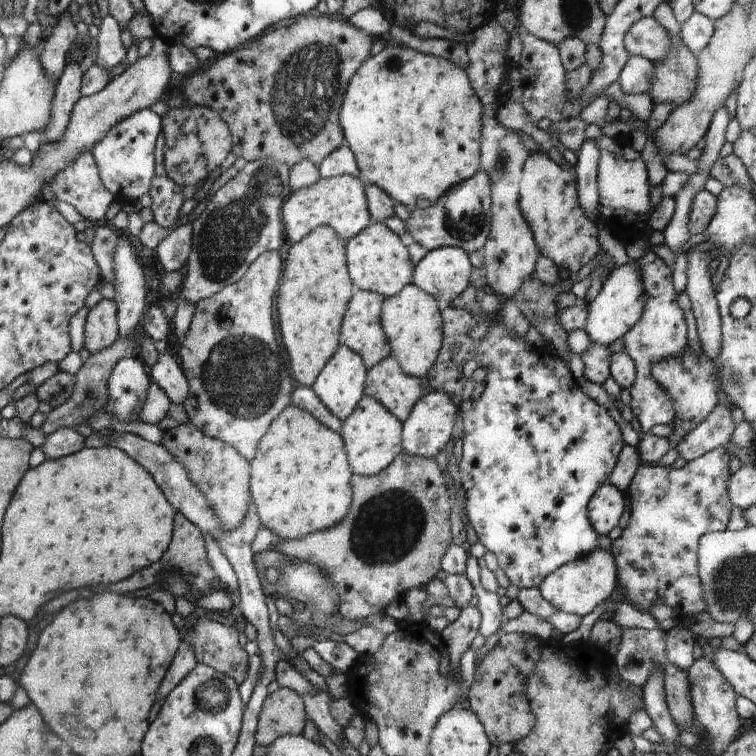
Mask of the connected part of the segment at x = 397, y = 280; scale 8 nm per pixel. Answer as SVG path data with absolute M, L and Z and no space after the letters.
M372 221L366 230L359 232L346 244L346 258L350 278L362 290L376 292L385 297L394 297L412 282L412 260L404 236L394 234L383 222Z

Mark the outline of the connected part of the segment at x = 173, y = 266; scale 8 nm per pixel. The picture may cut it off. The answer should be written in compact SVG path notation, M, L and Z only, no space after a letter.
M191 223L174 228L157 246L155 258L166 272L180 270L187 263L192 248Z

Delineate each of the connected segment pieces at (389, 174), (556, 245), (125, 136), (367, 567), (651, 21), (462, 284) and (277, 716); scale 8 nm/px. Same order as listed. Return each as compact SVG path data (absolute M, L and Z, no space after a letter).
M387 43L379 54L372 56L372 60L368 60L368 64L364 64L364 68L360 68L360 72L356 72L356 80L352 80L352 88L348 88L348 100L343 100L339 121L343 131L348 132L348 140L345 141L348 142L352 154L356 157L356 164L361 174L360 178L364 178L367 183L378 186L380 190L384 190L388 196L400 204L404 204L410 211L430 207L438 199L457 188L459 184L471 179L480 170L482 104L468 82L468 76L462 67L452 61L448 62L444 58L434 58L434 55L420 54L416 49L410 47Z
M536 150L524 162L523 178L519 182L519 207L534 233L539 252L550 256L557 269L566 268L572 276L588 264L601 245L598 243L597 223L590 221L578 204L576 177L572 165L557 164L544 150Z
M144 109L132 114L128 120L120 122L96 146L93 154L97 158L102 180L120 204L139 200L141 196L148 194L151 190L158 163L155 151L162 132L162 117L150 109Z
M402 452L390 466L374 476L355 475L351 480L352 488L355 490L355 502L352 503L346 519L328 530L314 532L298 540L280 539L278 542L276 548L280 553L310 562L312 566L316 565L328 574L330 582L337 586L340 594L338 613L344 618L364 620L366 616L370 616L370 604L364 602L364 592L402 588L402 596L406 596L410 588L425 588L440 572L440 560L443 560L442 556L447 554L452 544L452 534L450 534L452 498L450 498L450 488L446 486L446 478L434 459Z
M653 16L644 17L627 32L626 48L630 56L644 56L652 63L666 60L672 50L672 34Z
M435 248L416 265L415 284L436 297L440 308L445 309L468 288L472 269L466 249Z
M280 687L263 702L255 744L270 746L281 736L302 734L306 726L307 713L303 697L293 689Z

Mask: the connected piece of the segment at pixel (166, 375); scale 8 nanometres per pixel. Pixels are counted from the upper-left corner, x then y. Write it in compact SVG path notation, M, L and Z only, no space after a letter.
M159 354L158 362L150 369L152 380L164 390L168 400L174 404L184 404L190 395L186 373L172 354Z

